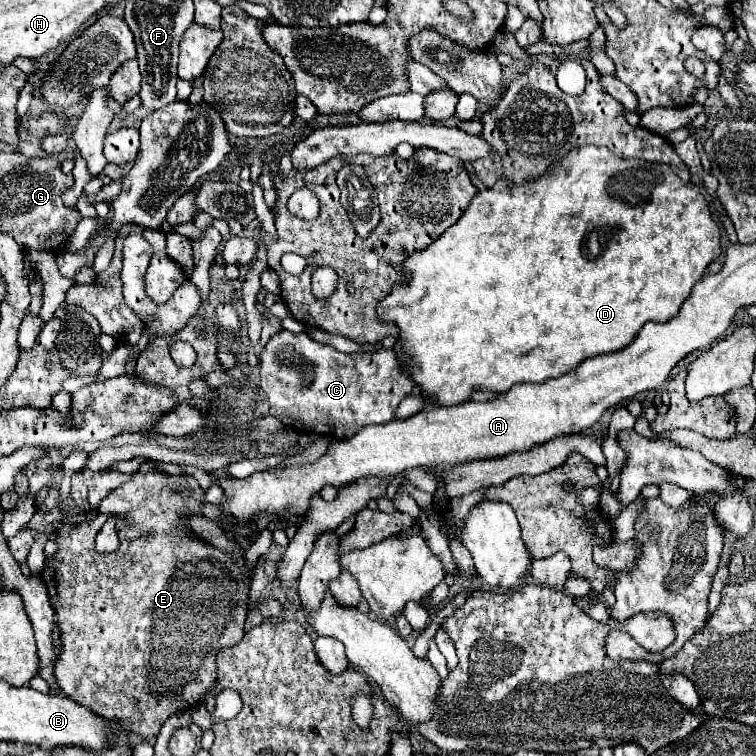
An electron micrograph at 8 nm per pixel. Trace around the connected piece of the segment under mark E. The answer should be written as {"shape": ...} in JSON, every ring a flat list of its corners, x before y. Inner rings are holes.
{"shape":[[125,482,121,484,119,488,115,488,113,492,109,492,99,508,97,508,97,516,95,520,91,522,81,522,81,524,71,524,71,526,63,526,59,532,57,532,57,554,55,558,47,558,45,562,45,570,43,570,43,582,49,590,49,600,51,600,51,606,55,610,55,616,57,616,57,622,59,622,59,628,63,632,63,652,55,664,55,682,59,686,59,690,69,696,71,700,75,700,77,704,89,708,91,712,107,718,107,720,117,720,121,722,129,732,135,732,135,734,141,734,143,738,147,736,157,736,163,722,177,714,179,710,187,710,199,702,203,702,207,690,213,688,215,684,215,678,217,678,217,668,215,668,215,656,219,650,223,648,231,648,235,644,241,642,243,634,245,634,245,616,247,616,247,604,249,604,249,588,251,588,251,576,253,576,253,570,247,568,247,560,245,560,245,548,239,546,241,552,225,552,225,550,219,550,215,548,213,544,209,544,207,540,199,538,189,522,187,522,187,516,185,512,189,510,197,510,201,512,203,508,203,496,205,496,205,490,195,484,195,494,189,498,189,500,181,500,179,496,175,496,171,490,167,492,161,492,161,494,153,494,151,490,147,488,141,488,141,486,135,486,133,482],[109,518,115,518,117,520,117,534,119,534,119,550,115,554,99,554,93,546,95,546,95,536,97,532,101,530,103,522,107,522]]}

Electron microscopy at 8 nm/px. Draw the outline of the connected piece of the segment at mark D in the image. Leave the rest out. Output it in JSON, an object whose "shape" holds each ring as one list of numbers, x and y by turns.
{"shape":[[599,146,573,148,563,158,563,164,559,164,559,172,551,172,551,176,543,176,543,180,529,180,523,184,499,180,491,190,487,188,477,192,457,224,443,232,443,236,439,236,439,240,435,240,429,248,413,252,405,258,403,268,407,276,403,284,395,284,391,294,379,302,377,314,381,322,389,322,399,328,397,348,401,368,419,386,421,396,431,400,433,406,457,406,469,402,471,394,477,390,503,394,519,382,539,382,549,380,551,376,561,376,589,356,625,348,645,322,669,322,679,314,683,300,689,298,693,286,705,274,705,268,721,254,719,240,721,228,711,218,709,204,699,188,693,184,683,184,669,166,645,162,641,158,623,160]]}

